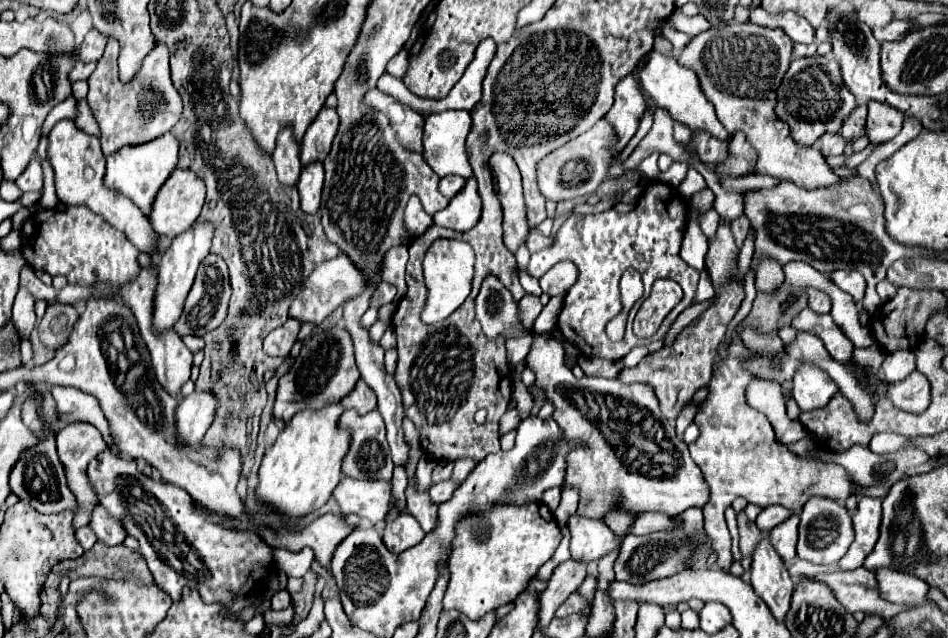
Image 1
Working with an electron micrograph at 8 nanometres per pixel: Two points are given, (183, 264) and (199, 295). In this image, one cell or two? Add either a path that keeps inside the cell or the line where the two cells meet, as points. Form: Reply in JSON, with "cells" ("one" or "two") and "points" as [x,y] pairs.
{"cells":"two","points":[[174,331],[178,320],[181,320],[186,298],[192,289],[198,268],[208,257]]}

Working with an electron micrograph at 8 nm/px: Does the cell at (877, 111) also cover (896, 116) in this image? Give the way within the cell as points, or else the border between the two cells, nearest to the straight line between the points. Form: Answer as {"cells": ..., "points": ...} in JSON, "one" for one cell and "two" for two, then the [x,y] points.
{"cells":"one","points":[[887,116]]}

